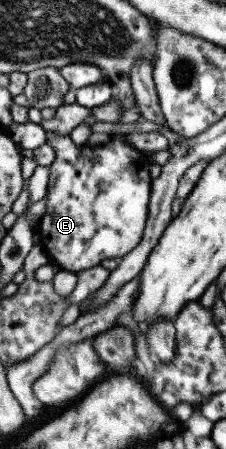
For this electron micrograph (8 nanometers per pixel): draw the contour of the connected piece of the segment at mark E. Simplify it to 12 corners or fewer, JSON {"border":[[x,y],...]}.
{"border":[[112,135],[55,150],[35,230],[72,273],[139,243],[148,156]]}

